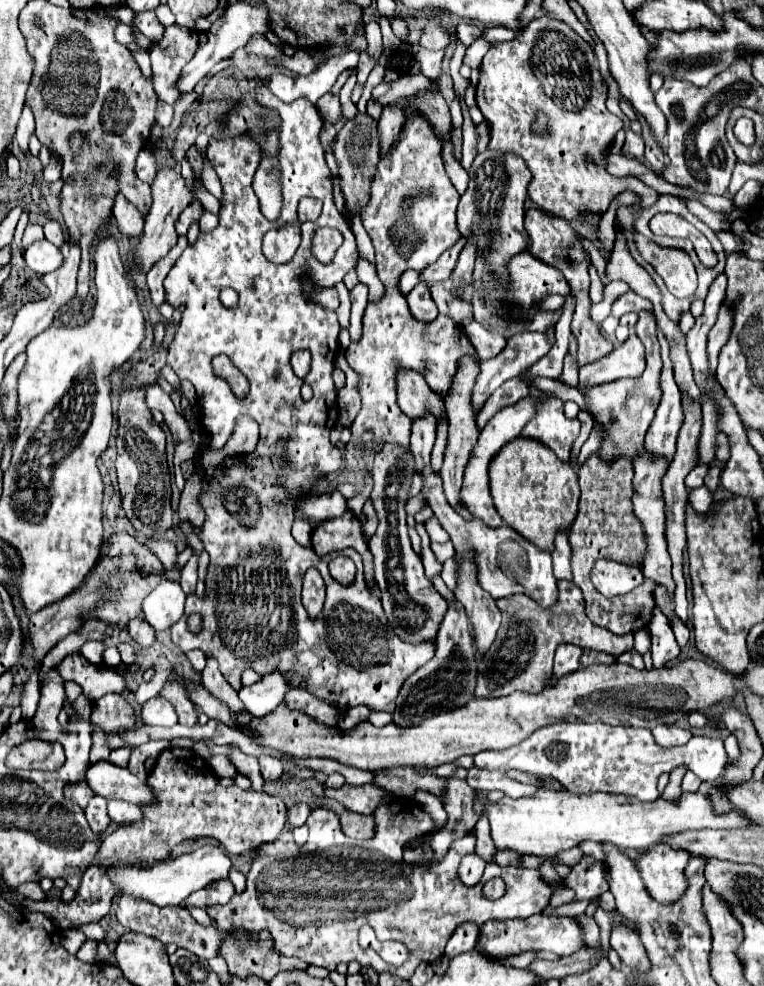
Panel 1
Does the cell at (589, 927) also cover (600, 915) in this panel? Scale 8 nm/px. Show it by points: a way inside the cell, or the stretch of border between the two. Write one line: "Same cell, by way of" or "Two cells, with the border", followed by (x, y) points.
Two cells, with the border (592, 916), (600, 928), (601, 947), (599, 950)

